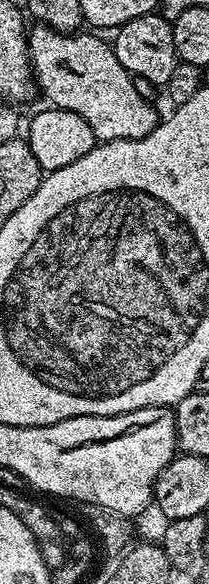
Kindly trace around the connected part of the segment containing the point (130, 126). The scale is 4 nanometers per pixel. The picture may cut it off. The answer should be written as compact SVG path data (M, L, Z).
M35 24L29 30L30 62L32 73L36 78L36 85L42 88L49 104L56 109L72 111L92 127L95 138L99 142L108 141L139 141L149 135L158 126L160 114L153 109L151 102L140 97L134 86L134 78L128 70L120 67L120 59L116 59L113 44L106 41L105 36L94 31L79 31L77 33L61 33L49 29L47 25Z

